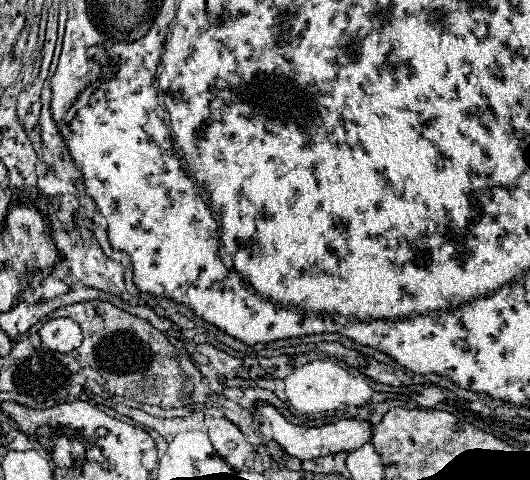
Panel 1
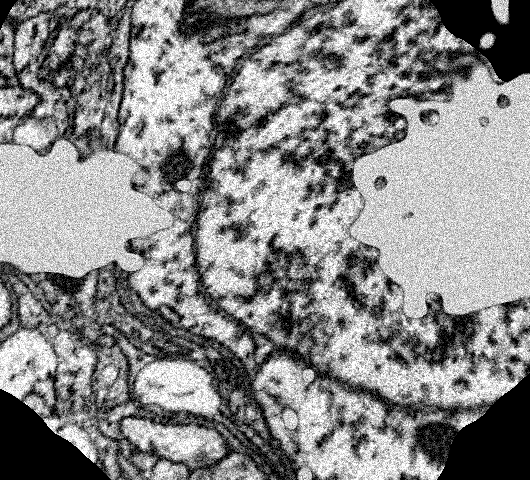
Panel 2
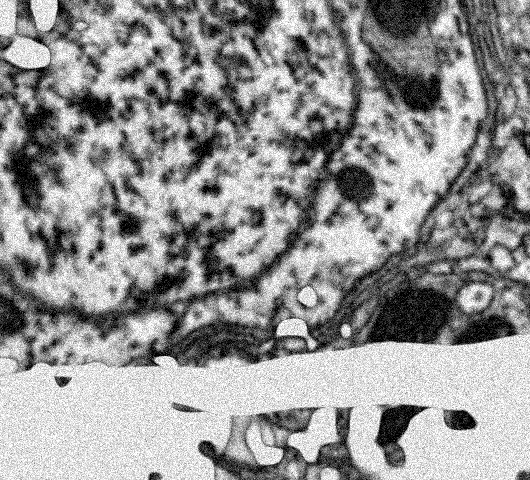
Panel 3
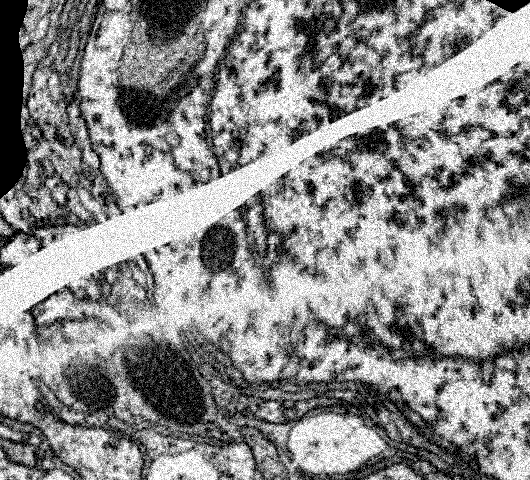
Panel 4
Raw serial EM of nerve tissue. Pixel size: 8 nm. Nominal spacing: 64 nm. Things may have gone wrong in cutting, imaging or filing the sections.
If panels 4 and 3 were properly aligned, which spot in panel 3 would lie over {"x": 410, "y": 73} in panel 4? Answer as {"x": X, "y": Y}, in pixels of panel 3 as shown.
{"x": 154, "y": 40}

